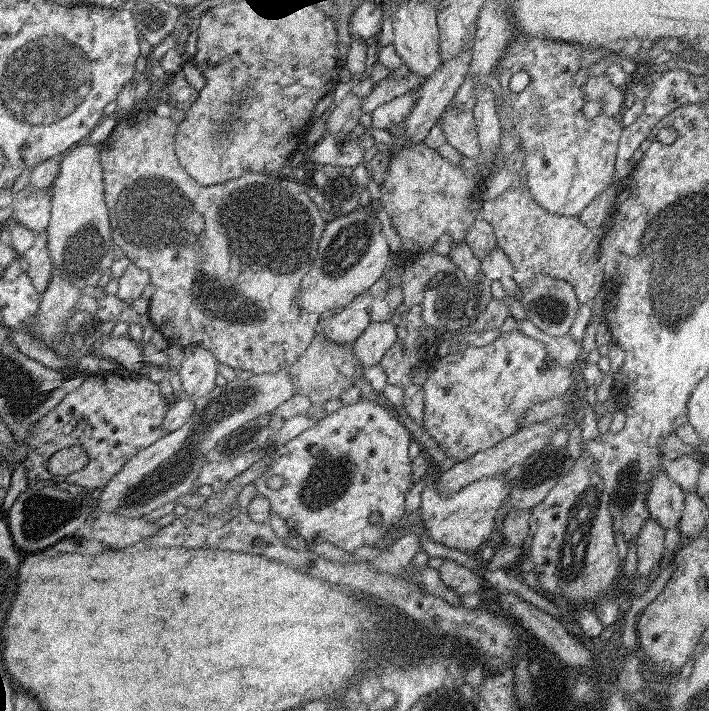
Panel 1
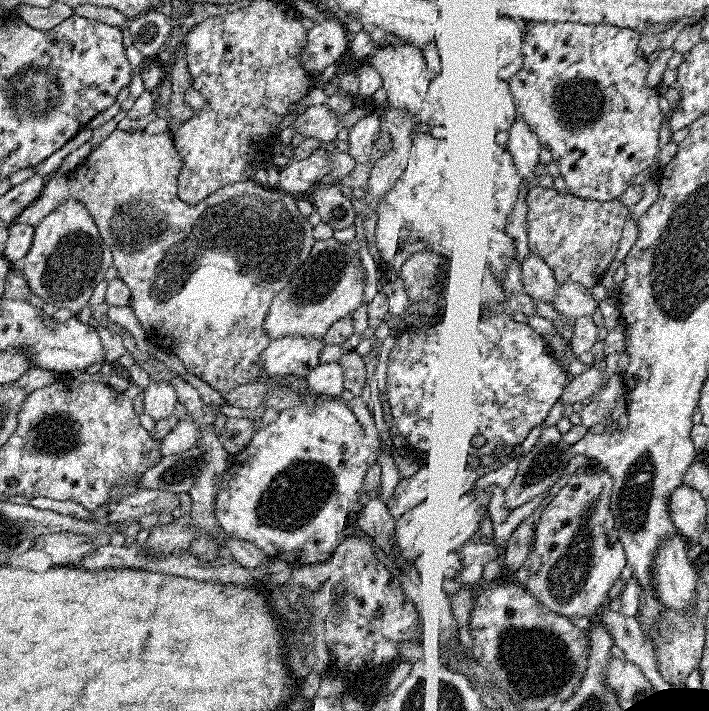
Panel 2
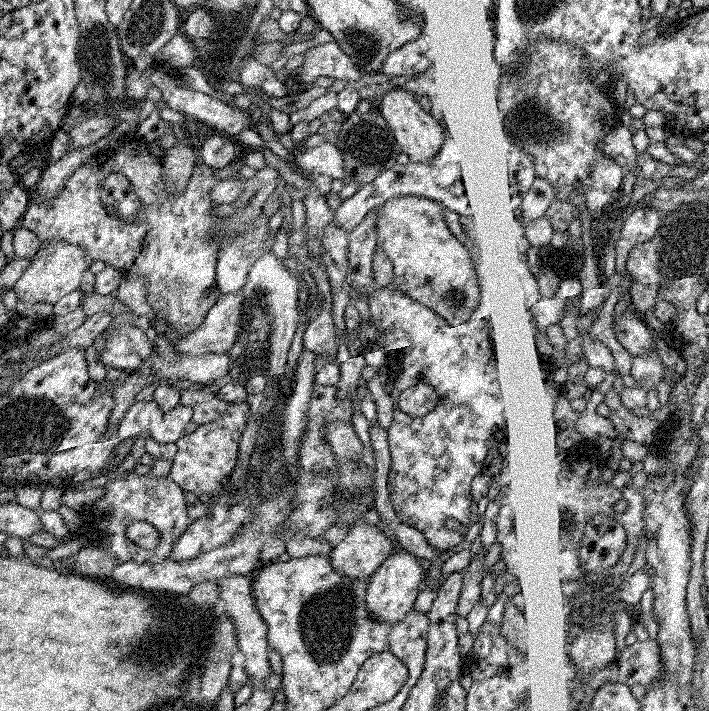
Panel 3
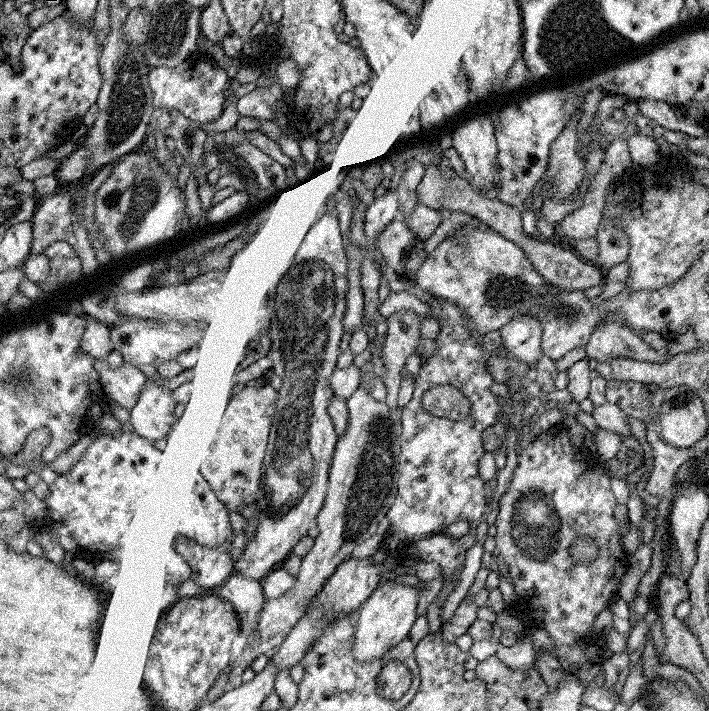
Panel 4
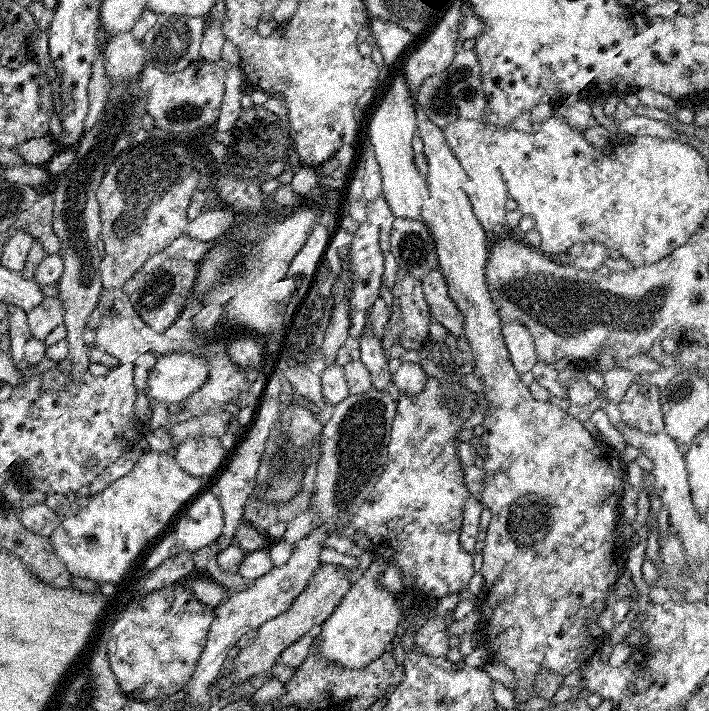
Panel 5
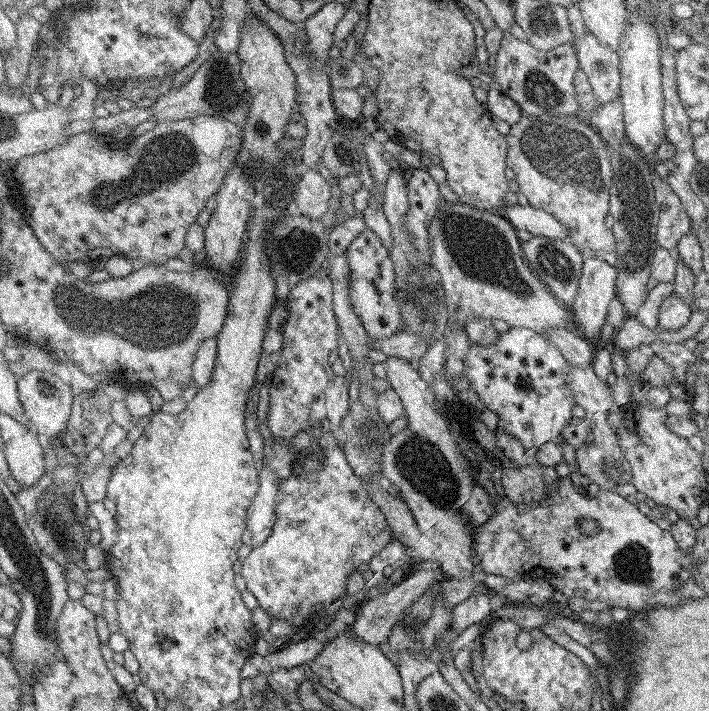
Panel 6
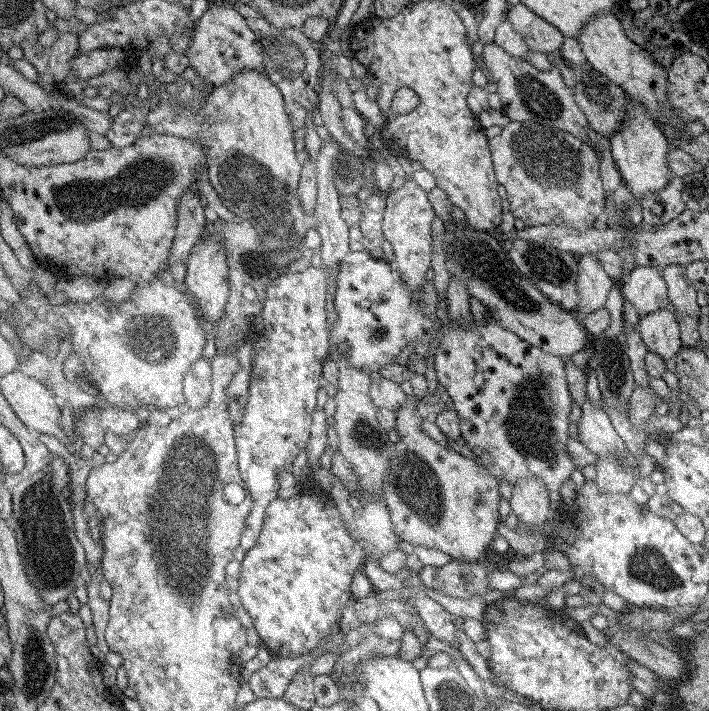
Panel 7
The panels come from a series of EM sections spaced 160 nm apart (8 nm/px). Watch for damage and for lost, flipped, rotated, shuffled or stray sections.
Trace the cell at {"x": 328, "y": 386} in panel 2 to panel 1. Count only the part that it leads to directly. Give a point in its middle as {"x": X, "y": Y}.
{"x": 374, "y": 343}

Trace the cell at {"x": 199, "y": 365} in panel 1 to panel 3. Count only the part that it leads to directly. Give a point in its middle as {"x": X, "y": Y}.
{"x": 144, "y": 421}

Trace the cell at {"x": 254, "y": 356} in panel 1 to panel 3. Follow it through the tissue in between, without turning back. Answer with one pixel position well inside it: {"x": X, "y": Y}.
{"x": 172, "y": 240}

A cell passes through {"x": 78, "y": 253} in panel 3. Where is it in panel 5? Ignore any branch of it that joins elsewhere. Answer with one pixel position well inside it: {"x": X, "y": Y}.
{"x": 50, "y": 314}

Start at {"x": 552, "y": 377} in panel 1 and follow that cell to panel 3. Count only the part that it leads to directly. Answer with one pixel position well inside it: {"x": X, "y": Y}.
{"x": 434, "y": 459}

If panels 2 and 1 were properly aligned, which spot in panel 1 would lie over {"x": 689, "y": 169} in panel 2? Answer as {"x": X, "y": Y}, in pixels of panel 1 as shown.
{"x": 656, "y": 185}

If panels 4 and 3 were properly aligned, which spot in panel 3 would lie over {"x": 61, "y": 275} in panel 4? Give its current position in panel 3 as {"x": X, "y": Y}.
{"x": 51, "y": 259}

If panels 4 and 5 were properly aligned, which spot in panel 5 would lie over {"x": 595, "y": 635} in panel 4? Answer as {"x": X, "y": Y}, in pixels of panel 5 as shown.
{"x": 584, "y": 620}

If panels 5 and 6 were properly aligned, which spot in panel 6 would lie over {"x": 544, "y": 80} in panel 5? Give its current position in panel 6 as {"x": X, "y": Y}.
{"x": 150, "y": 69}

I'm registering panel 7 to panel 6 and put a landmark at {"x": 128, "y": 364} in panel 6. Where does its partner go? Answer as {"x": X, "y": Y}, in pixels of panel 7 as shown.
{"x": 117, "y": 373}

